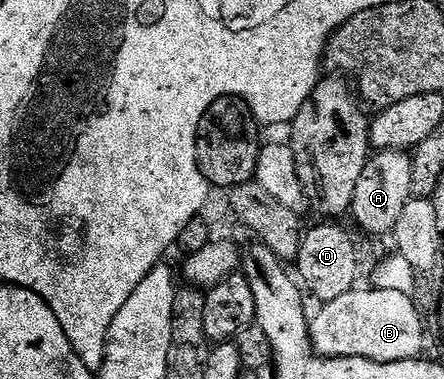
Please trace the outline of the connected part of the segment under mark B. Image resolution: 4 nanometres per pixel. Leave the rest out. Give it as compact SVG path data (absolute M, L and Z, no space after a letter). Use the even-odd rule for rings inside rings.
M355 289L321 304L309 320L310 344L327 359L360 357L377 363L417 359L422 351L422 315L411 296L392 289Z

